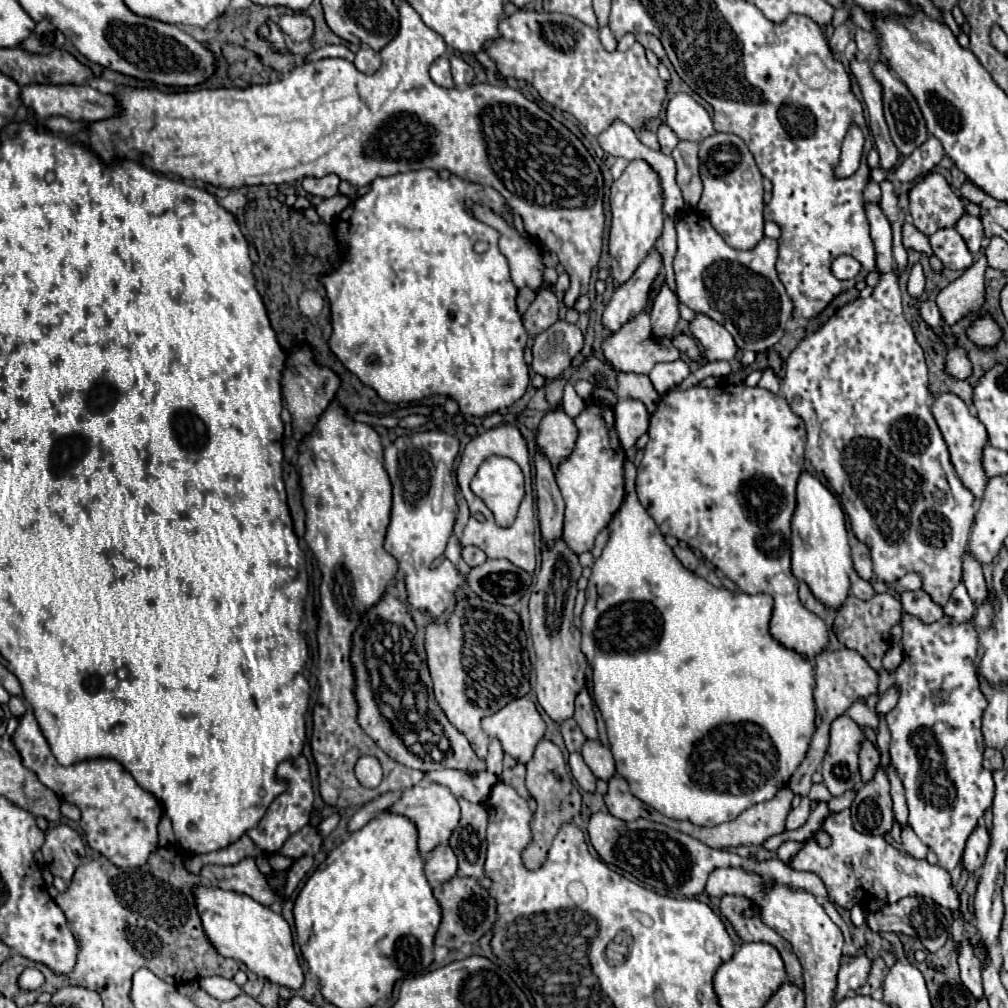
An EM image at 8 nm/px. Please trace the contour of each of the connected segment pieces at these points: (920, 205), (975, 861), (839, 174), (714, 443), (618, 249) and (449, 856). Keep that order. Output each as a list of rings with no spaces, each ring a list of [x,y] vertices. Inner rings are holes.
[[[930,172],[910,188],[910,216],[914,226],[926,236],[940,228],[952,228],[962,214],[962,198],[954,194],[942,174]]]
[[[980,820],[980,828],[976,828],[976,832],[972,832],[972,836],[968,838],[968,844],[966,844],[964,856],[962,856],[962,864],[970,874],[980,872],[980,868],[986,860],[988,846],[990,846],[990,834],[984,826],[984,820]]]
[[[852,124],[846,138],[844,138],[844,144],[842,144],[840,162],[834,170],[836,178],[850,178],[858,170],[862,146],[864,146],[864,134],[860,132],[860,128],[856,124]]]
[[[724,384],[724,386],[716,386],[716,388],[702,388],[702,386],[694,386],[690,390],[672,390],[668,394],[662,396],[656,412],[650,418],[650,440],[644,448],[644,458],[638,466],[638,476],[636,476],[636,492],[640,502],[644,504],[644,508],[648,510],[648,514],[656,520],[658,528],[664,534],[672,534],[678,540],[688,542],[688,546],[698,548],[718,570],[722,570],[732,582],[738,584],[738,588],[742,592],[748,594],[756,594],[756,592],[766,592],[774,598],[774,612],[772,612],[772,620],[770,620],[770,632],[772,636],[784,644],[786,648],[792,648],[808,658],[816,656],[816,652],[822,652],[828,644],[828,634],[826,634],[826,624],[822,622],[822,618],[818,618],[814,612],[808,612],[800,598],[798,598],[798,580],[792,580],[792,572],[790,572],[790,518],[792,512],[796,508],[796,482],[798,476],[802,472],[802,464],[804,464],[804,440],[806,440],[806,430],[804,430],[804,422],[792,414],[792,410],[788,408],[786,400],[782,396],[772,396],[768,390],[762,388],[748,388],[748,386],[734,386],[734,384]],[[778,576],[786,576],[786,584],[776,586]]]
[[[634,160],[628,164],[624,174],[612,184],[610,190],[610,210],[612,226],[608,236],[608,250],[612,256],[612,278],[616,286],[630,280],[648,252],[654,248],[656,240],[662,236],[662,196],[656,172],[644,164],[644,160]]]
[[[440,844],[440,848],[432,852],[432,858],[426,860],[426,878],[430,880],[433,888],[444,882],[450,882],[456,876],[456,872],[458,860],[450,844]]]

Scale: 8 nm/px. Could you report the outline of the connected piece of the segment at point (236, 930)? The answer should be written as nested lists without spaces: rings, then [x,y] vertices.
[[[212,886],[196,888],[196,906],[200,908],[200,918],[204,932],[208,932],[208,940],[216,944],[216,950],[222,956],[244,962],[256,976],[268,978],[284,988],[300,990],[304,986],[304,970],[298,964],[292,930],[280,914],[258,904],[250,896]]]

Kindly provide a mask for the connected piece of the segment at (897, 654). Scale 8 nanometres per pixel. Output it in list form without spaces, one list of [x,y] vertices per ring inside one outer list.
[[[892,644],[892,646],[888,648],[886,656],[884,656],[884,668],[886,668],[888,672],[894,672],[894,670],[900,666],[902,660],[904,660],[902,646],[900,646],[900,644]]]

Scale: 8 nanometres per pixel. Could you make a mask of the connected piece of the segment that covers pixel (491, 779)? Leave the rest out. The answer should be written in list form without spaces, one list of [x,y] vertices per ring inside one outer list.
[[[444,768],[442,772],[428,772],[426,778],[448,786],[458,798],[464,798],[468,802],[484,802],[492,786],[498,782],[498,778],[486,770],[474,772],[474,774],[458,770],[458,776],[456,776],[456,770]]]

